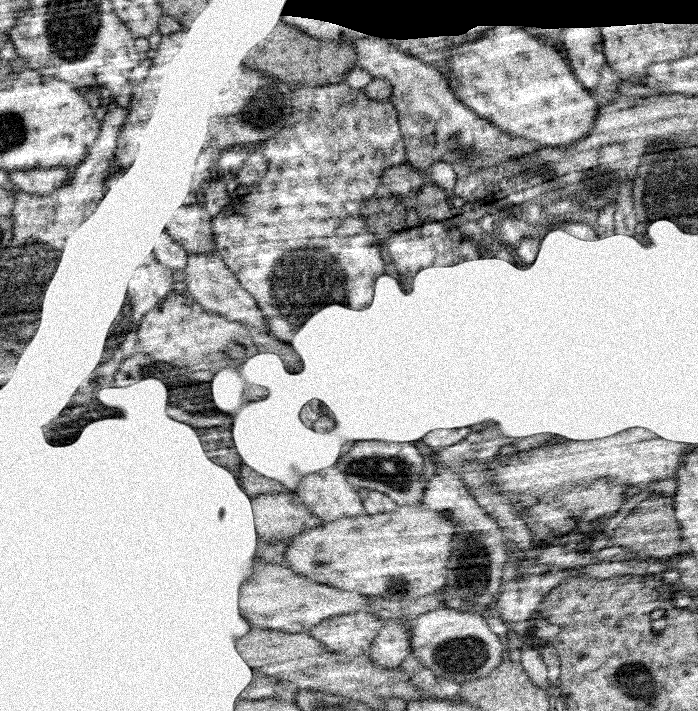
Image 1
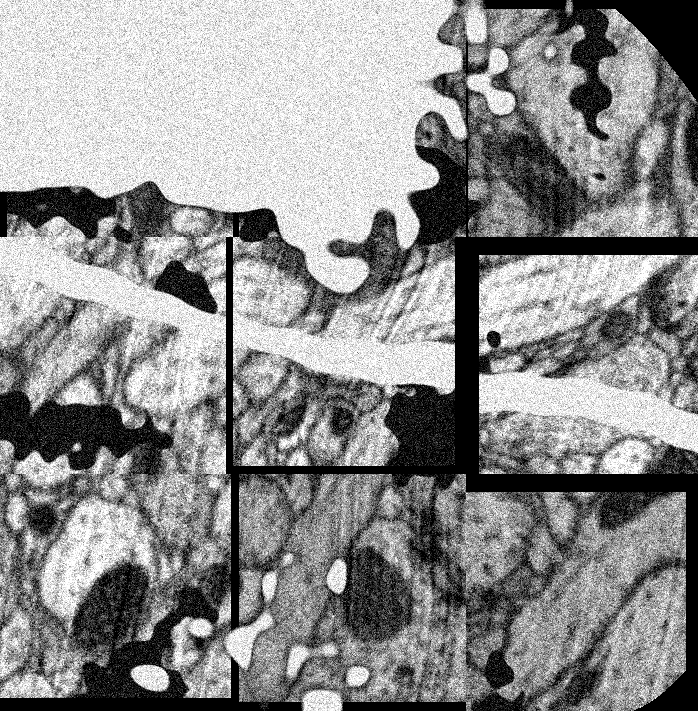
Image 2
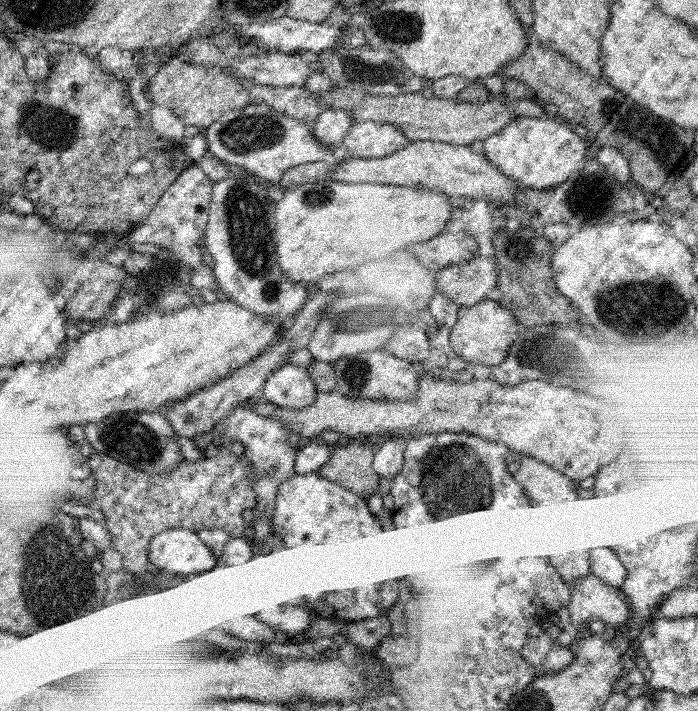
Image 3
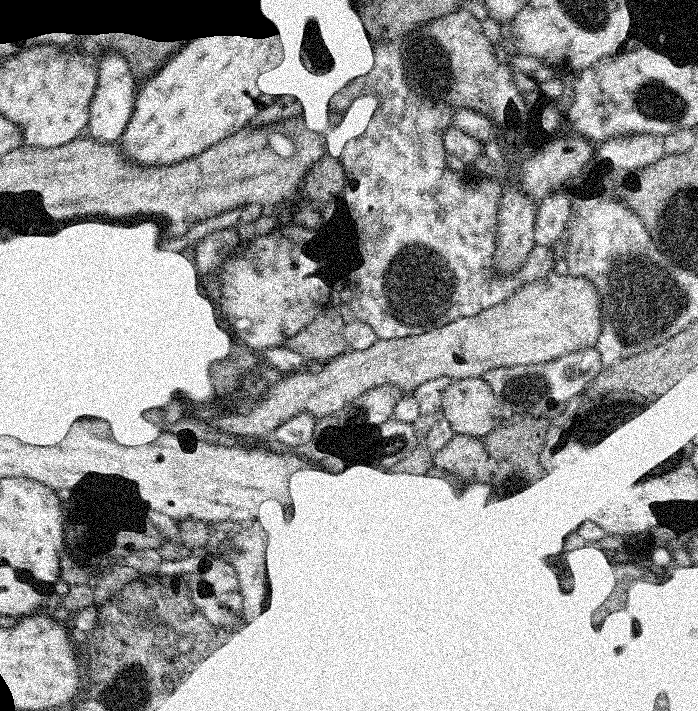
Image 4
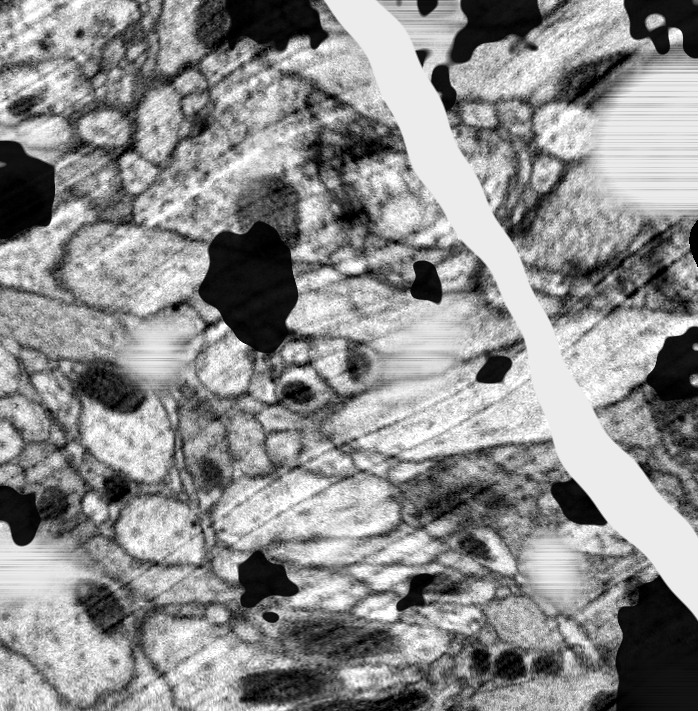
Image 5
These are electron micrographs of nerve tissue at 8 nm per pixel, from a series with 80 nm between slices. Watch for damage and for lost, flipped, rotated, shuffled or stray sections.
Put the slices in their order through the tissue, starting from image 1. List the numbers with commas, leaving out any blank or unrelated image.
1, 3, 4, 2, 5

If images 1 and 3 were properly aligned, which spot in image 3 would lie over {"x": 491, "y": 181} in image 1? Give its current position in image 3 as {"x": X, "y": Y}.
{"x": 293, "y": 659}

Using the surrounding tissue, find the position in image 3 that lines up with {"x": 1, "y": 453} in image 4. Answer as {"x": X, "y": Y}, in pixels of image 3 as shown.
{"x": 26, "y": 390}

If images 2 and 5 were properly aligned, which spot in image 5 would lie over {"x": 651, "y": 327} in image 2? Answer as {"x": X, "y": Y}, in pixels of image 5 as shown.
{"x": 642, "y": 254}

